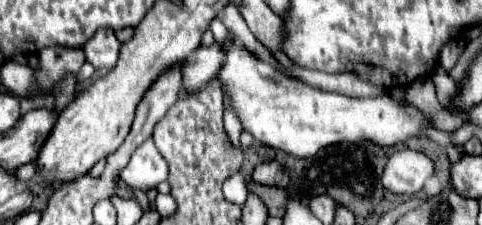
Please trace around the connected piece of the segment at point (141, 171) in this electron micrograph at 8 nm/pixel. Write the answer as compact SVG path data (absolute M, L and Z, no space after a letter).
M152 138L146 140L130 158L128 166L122 170L122 182L132 190L148 192L164 182L168 176L168 164L162 160Z

